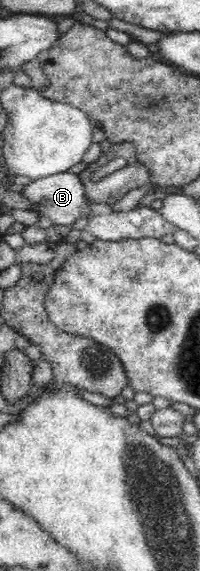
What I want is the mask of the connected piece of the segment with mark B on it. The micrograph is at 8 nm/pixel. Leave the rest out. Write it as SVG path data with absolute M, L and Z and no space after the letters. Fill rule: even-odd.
M73 173L54 174L47 178L30 181L23 186L22 196L29 202L31 208L28 211L34 211L37 218L49 218L57 226L70 226L75 224L79 218L90 218L91 203L86 200L85 192L79 177Z

